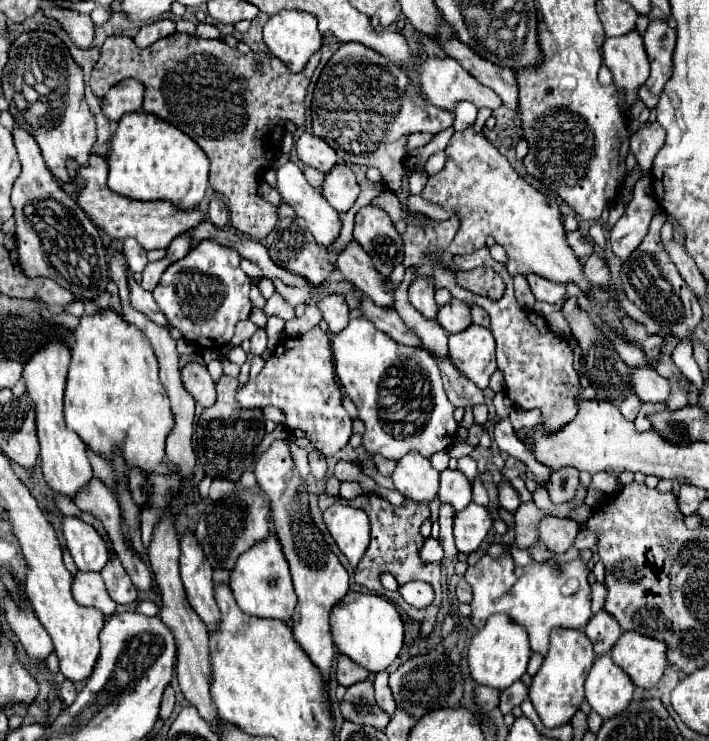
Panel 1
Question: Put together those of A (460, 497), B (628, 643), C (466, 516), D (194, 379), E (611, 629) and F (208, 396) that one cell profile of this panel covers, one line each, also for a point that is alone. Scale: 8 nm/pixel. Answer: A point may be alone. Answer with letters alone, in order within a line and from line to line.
A
B
C
D F
E

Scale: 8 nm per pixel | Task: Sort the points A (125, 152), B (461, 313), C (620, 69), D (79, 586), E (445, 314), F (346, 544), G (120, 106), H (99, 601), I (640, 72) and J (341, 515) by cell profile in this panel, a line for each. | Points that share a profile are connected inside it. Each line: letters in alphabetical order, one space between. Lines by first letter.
A
B E
C I
D H
F J
G

